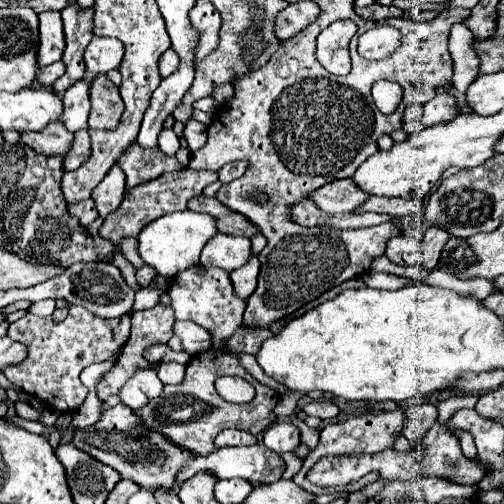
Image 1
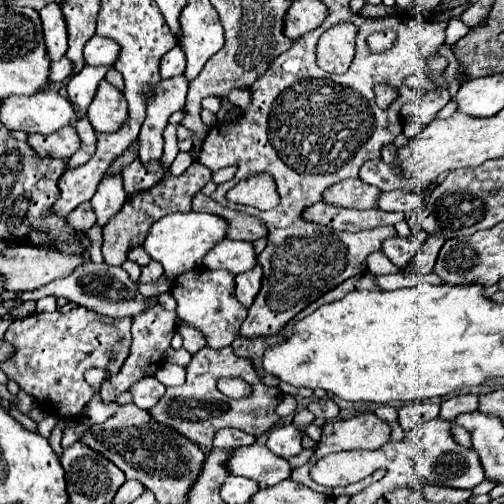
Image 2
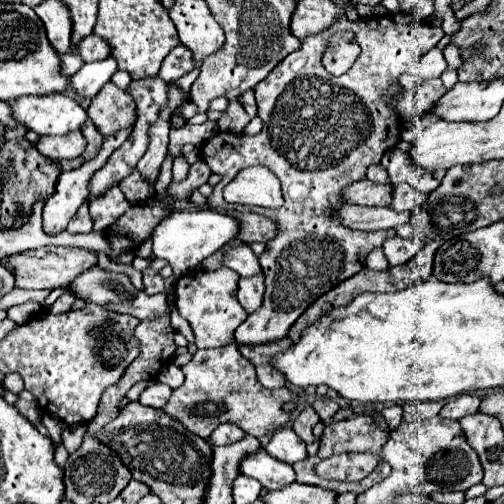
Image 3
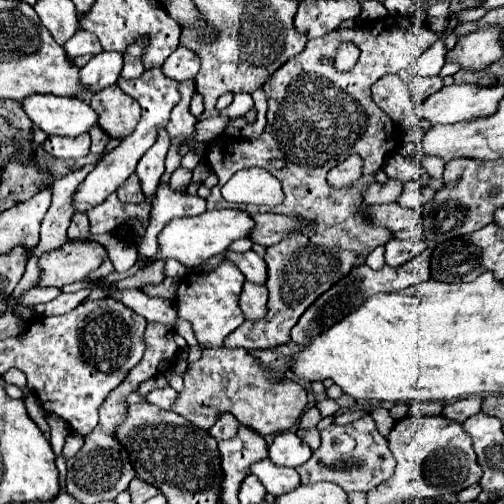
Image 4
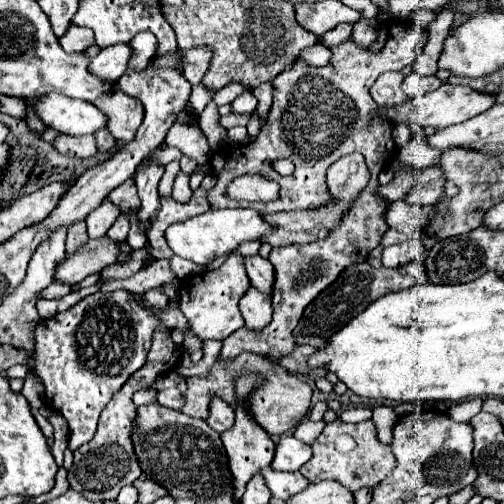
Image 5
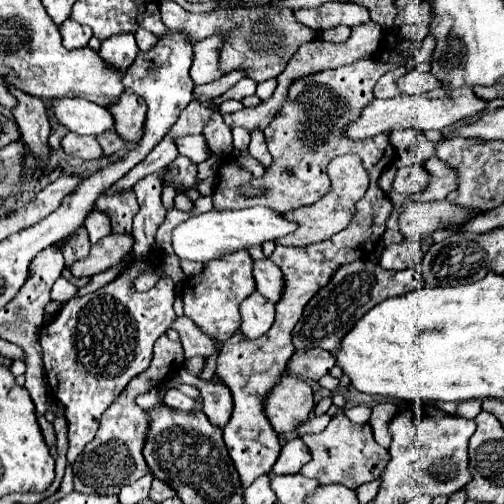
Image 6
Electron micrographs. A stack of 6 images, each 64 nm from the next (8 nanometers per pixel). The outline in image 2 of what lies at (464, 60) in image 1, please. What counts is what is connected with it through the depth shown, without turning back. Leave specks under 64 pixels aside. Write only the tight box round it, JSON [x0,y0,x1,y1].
[446,16,468,46]

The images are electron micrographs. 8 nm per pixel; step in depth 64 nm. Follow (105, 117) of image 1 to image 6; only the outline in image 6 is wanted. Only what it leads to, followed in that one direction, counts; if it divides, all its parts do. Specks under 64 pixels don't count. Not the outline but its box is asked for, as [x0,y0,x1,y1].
[108,92,146,142]

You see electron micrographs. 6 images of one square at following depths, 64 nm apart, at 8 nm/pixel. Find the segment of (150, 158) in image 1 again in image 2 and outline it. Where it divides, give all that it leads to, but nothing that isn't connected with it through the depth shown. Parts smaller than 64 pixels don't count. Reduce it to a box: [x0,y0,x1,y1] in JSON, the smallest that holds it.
[122,160,162,196]

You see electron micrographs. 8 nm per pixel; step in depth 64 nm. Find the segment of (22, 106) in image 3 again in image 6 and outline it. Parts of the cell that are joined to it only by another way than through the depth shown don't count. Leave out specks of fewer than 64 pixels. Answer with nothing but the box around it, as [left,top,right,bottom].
[50,98,114,136]

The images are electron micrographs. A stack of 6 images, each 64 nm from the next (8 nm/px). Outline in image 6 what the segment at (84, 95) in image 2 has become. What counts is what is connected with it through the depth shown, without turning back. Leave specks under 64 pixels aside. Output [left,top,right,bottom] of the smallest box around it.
[100,32,138,68]

